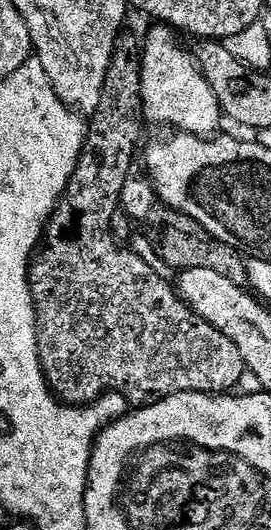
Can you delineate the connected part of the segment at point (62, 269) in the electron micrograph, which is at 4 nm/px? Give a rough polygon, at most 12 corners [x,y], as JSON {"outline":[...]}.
{"outline":[[116,37],[28,273],[69,407],[235,392],[238,345],[121,245],[145,142]]}

